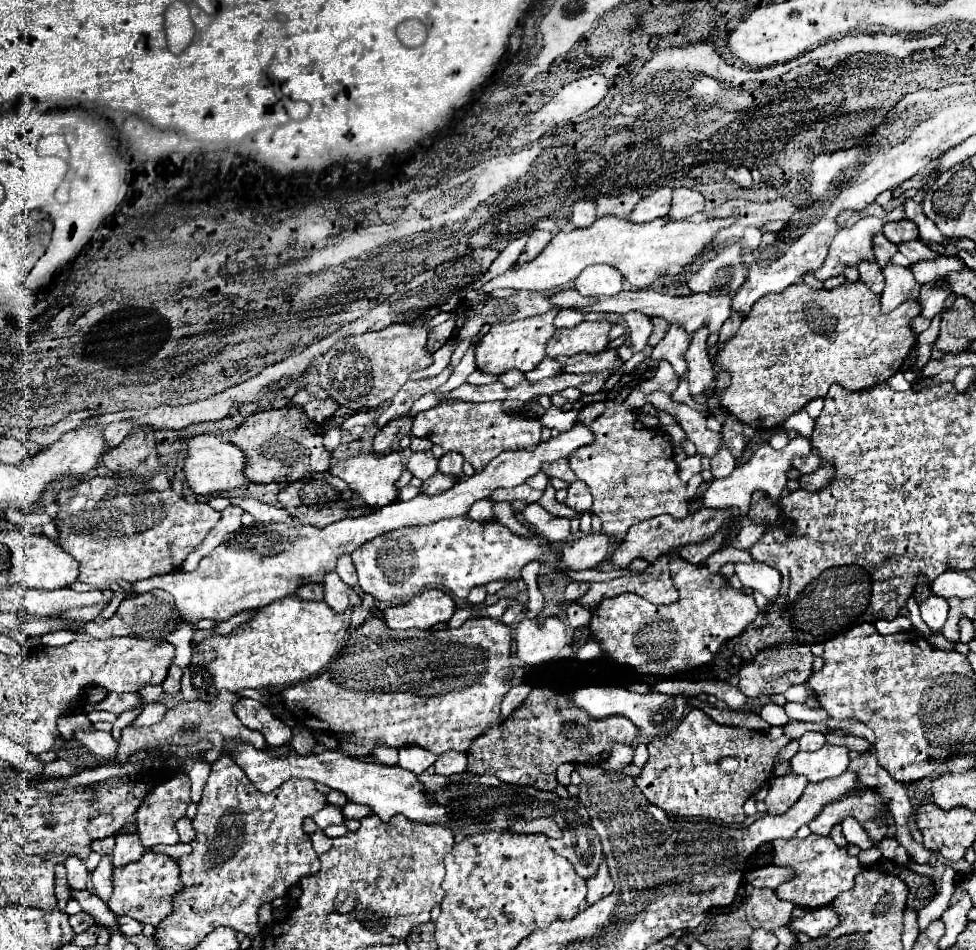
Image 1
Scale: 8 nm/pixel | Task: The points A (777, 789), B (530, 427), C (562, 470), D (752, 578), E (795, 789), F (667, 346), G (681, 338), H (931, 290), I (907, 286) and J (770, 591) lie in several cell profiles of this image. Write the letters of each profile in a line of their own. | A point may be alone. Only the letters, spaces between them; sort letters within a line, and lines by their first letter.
A E
B
C
D J
F G
H
I

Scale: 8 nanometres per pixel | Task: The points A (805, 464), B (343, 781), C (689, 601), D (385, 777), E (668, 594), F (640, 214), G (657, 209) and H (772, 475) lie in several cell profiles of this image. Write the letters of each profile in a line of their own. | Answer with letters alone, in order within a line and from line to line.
A
B D
C
E
F G
H

